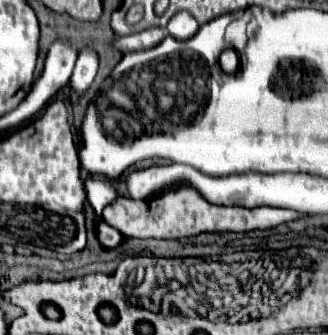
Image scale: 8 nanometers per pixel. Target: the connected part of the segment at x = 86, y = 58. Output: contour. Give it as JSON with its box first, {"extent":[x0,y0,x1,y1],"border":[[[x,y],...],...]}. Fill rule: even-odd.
{"extent":[69,48,97,96],"border":[[[83,48],[77,56],[77,64],[73,68],[73,76],[69,80],[69,86],[81,96],[87,92],[87,88],[93,84],[93,78],[97,74],[97,54],[91,48]]]}

